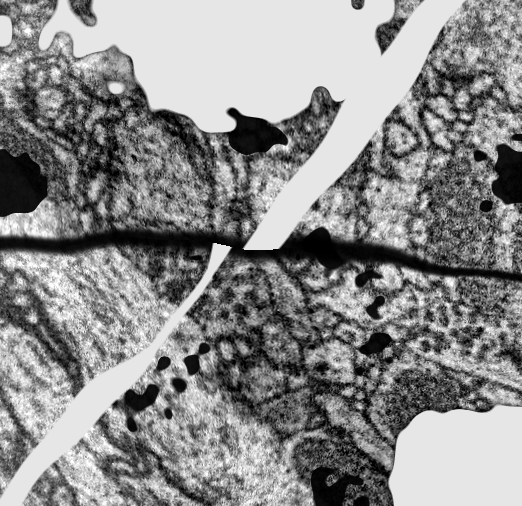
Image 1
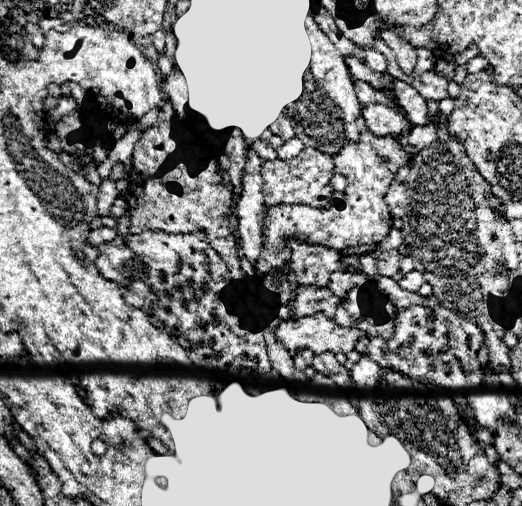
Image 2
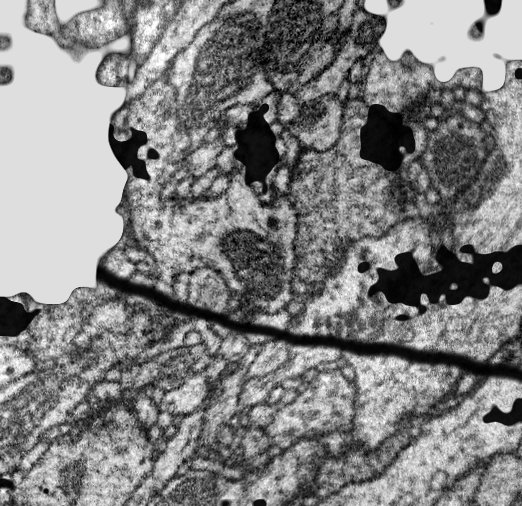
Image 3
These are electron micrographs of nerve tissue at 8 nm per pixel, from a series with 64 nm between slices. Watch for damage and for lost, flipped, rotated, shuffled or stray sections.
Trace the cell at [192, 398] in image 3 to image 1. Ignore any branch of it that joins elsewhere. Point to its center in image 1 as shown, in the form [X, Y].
[331, 362]

